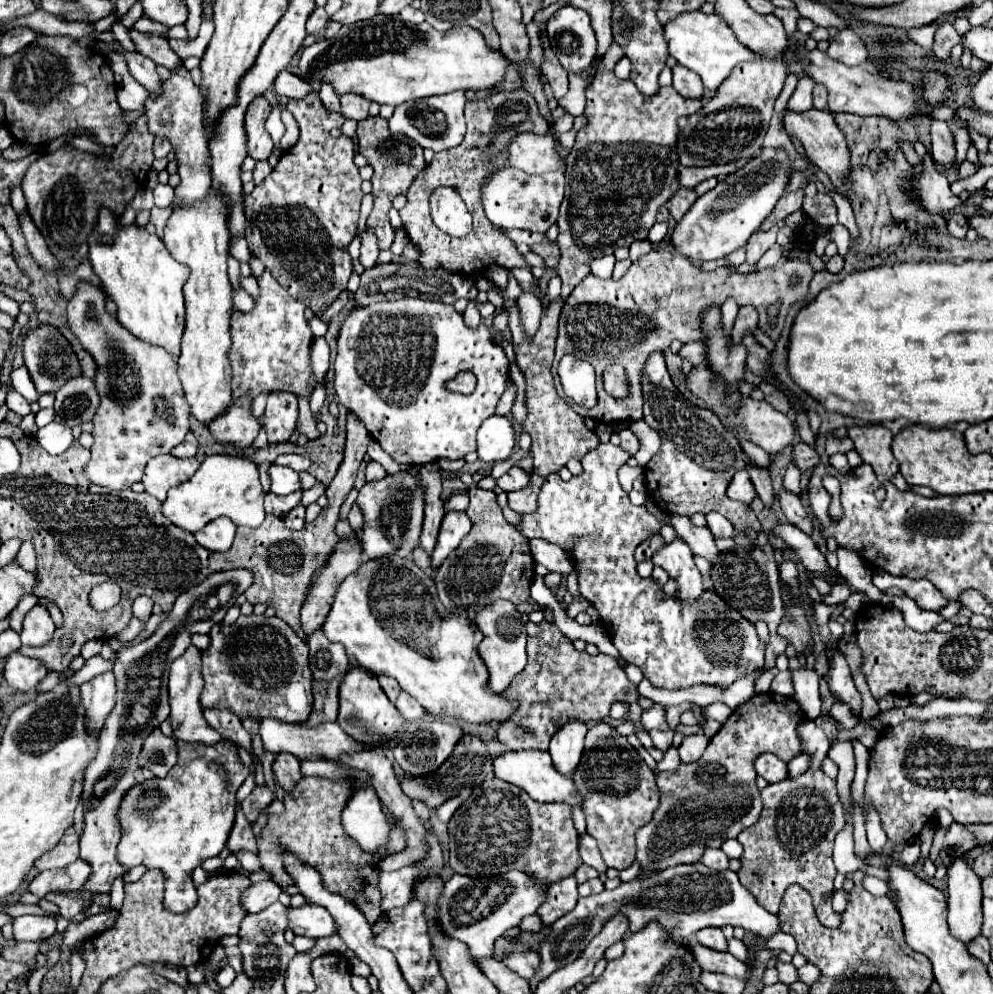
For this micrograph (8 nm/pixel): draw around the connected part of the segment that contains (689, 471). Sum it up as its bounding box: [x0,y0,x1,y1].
[643,353,761,531]

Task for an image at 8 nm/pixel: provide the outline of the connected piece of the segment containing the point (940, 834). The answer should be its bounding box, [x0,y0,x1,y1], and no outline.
[931,823,977,867]

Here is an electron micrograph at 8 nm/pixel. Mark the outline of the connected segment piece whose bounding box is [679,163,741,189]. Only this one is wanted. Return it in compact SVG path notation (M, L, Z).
M735 163L735 167L705 167L705 169L701 169L701 167L679 167L679 183L681 183L681 187L695 187L697 183L701 183L701 181L705 181L705 179L709 179L709 177L717 177L717 175L727 175L727 173L731 173L731 171L735 171L737 167L741 167L741 163Z

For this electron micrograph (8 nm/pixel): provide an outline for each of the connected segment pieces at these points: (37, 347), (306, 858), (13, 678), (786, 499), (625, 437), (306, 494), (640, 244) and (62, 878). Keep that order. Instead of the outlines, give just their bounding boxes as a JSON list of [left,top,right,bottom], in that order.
[[23,325,83,393],[257,777,383,925],[5,653,47,693],[779,489,813,535],[617,429,639,455],[301,483,325,507],[629,239,653,261],[29,859,91,897]]

